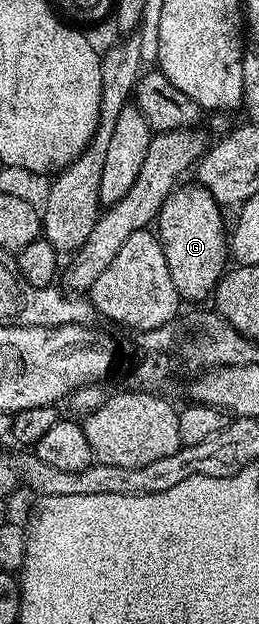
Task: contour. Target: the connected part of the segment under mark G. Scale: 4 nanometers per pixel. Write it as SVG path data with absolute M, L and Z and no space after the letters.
M174 188L159 210L156 235L179 297L183 301L209 301L228 268L228 224L222 221L223 209L216 198L210 192L194 188Z

